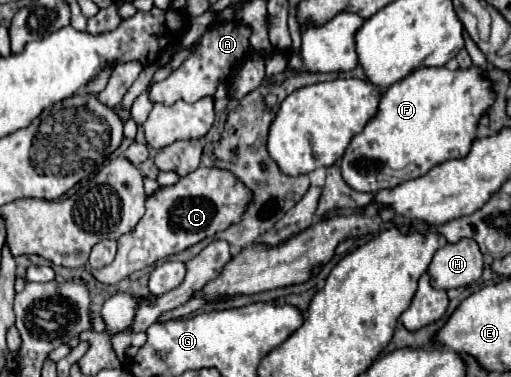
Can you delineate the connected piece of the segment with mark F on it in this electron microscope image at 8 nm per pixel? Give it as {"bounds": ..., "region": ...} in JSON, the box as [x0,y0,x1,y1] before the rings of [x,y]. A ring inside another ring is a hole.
{"bounds":[342,66,494,194],"region":[[[472,66],[468,70],[448,70],[448,68],[418,68],[410,76],[392,84],[380,98],[376,114],[366,122],[364,130],[352,138],[350,146],[342,156],[342,178],[358,192],[376,194],[384,188],[396,188],[398,184],[424,176],[436,164],[450,158],[462,158],[470,152],[472,140],[476,138],[476,126],[480,116],[492,106],[494,90],[486,78],[482,78],[480,68]]]}

